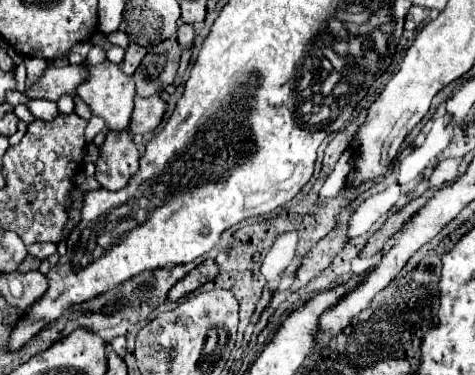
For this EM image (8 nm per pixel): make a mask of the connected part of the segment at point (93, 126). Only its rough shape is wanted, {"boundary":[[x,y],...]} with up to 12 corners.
{"boundary":[[92,116],[86,126],[86,142],[92,144],[94,136],[104,130],[104,120]]}

